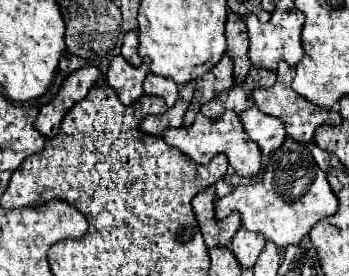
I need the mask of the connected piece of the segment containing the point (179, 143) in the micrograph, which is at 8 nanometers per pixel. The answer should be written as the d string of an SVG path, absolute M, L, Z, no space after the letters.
M233 110L223 112L219 118L205 118L199 112L191 126L181 126L177 130L169 128L165 130L163 138L169 146L179 148L185 156L193 158L197 164L205 164L215 154L223 152L229 158L229 164L233 166L233 170L241 176L253 176L261 170L261 150L257 150L257 144L245 134L245 128L241 126L241 118Z

